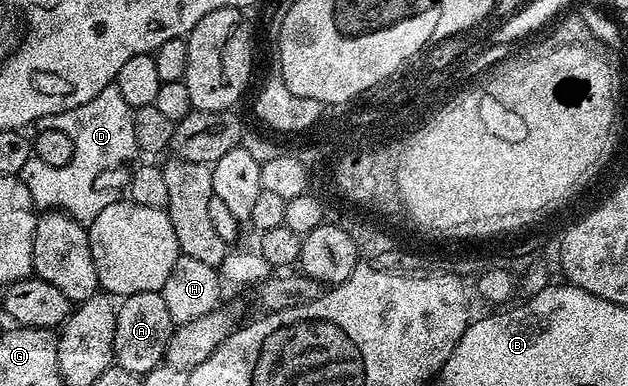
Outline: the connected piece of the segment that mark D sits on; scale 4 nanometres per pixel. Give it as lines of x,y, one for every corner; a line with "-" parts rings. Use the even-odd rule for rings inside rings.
113,85
101,89
93,101
85,101
85,105
77,105
77,109
51,116
49,126
61,129
61,133
69,136
69,141
73,141
75,156
64,167
49,167
34,157
25,161
25,169
21,169
19,178
25,189
29,189
29,197
36,208
58,209
73,216
78,223
90,225
97,213
101,213
101,209
105,209
109,202
108,196
103,196
95,188
95,182
106,171
129,162
139,151
137,137
134,136
134,116
129,101
121,97
121,89

